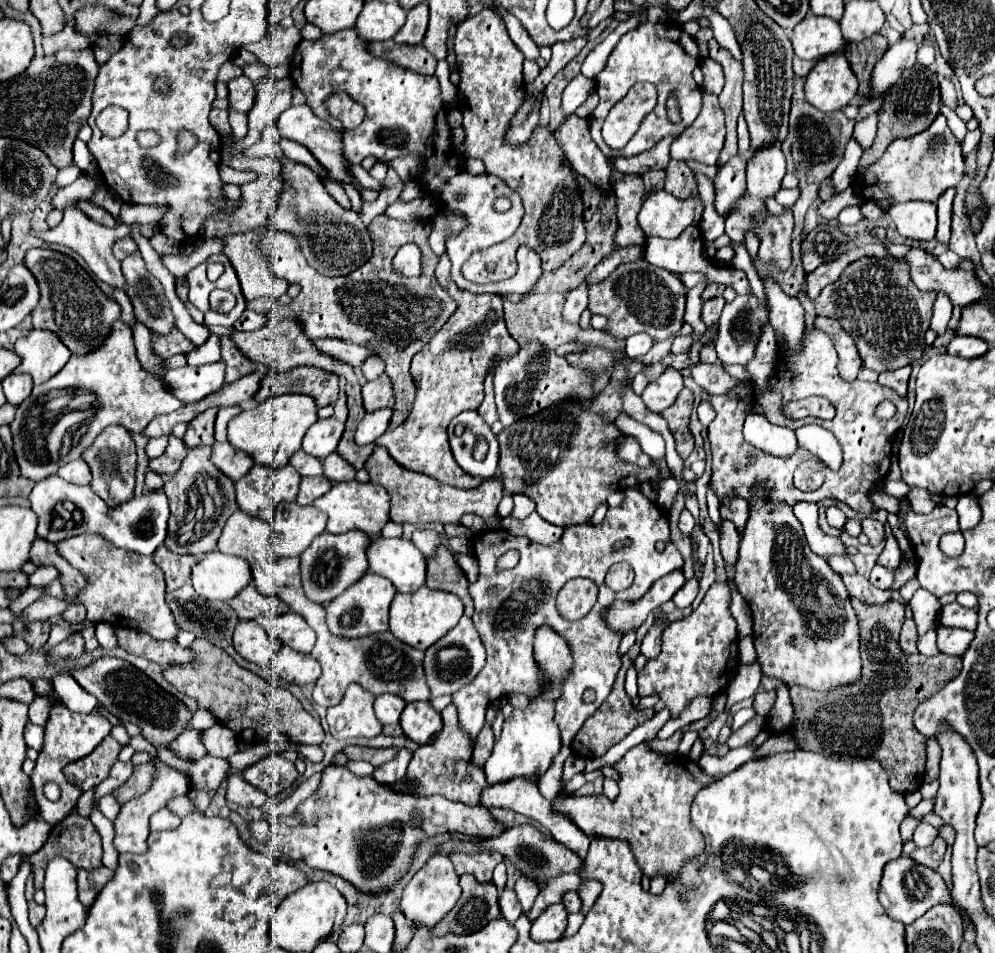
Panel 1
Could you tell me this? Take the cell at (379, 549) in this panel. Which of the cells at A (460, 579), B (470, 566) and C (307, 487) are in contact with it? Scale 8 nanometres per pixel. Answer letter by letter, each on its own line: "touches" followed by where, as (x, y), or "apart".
A: touches (426, 571)
B: apart
C: apart

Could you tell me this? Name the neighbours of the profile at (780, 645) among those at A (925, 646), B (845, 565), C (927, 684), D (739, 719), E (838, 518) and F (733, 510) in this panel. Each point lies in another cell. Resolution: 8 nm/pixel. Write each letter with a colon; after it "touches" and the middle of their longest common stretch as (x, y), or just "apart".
A: apart
B: touches (831, 567)
C: touches (859, 653)
D: apart
E: apart
F: touches (746, 521)

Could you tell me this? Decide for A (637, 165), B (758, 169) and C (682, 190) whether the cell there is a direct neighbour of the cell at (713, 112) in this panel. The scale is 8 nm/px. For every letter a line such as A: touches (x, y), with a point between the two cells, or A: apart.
A: touches (670, 148)
B: apart
C: touches (678, 160)

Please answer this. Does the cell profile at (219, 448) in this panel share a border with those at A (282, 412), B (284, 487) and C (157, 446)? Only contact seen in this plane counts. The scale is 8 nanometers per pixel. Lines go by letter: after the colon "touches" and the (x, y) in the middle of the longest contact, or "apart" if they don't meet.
A: touches (241, 451)
B: touches (244, 475)
C: apart

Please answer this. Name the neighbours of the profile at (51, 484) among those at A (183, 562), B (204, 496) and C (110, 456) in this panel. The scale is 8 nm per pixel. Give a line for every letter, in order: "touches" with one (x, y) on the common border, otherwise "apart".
A: touches (156, 549)
B: touches (169, 515)
C: touches (105, 500)

